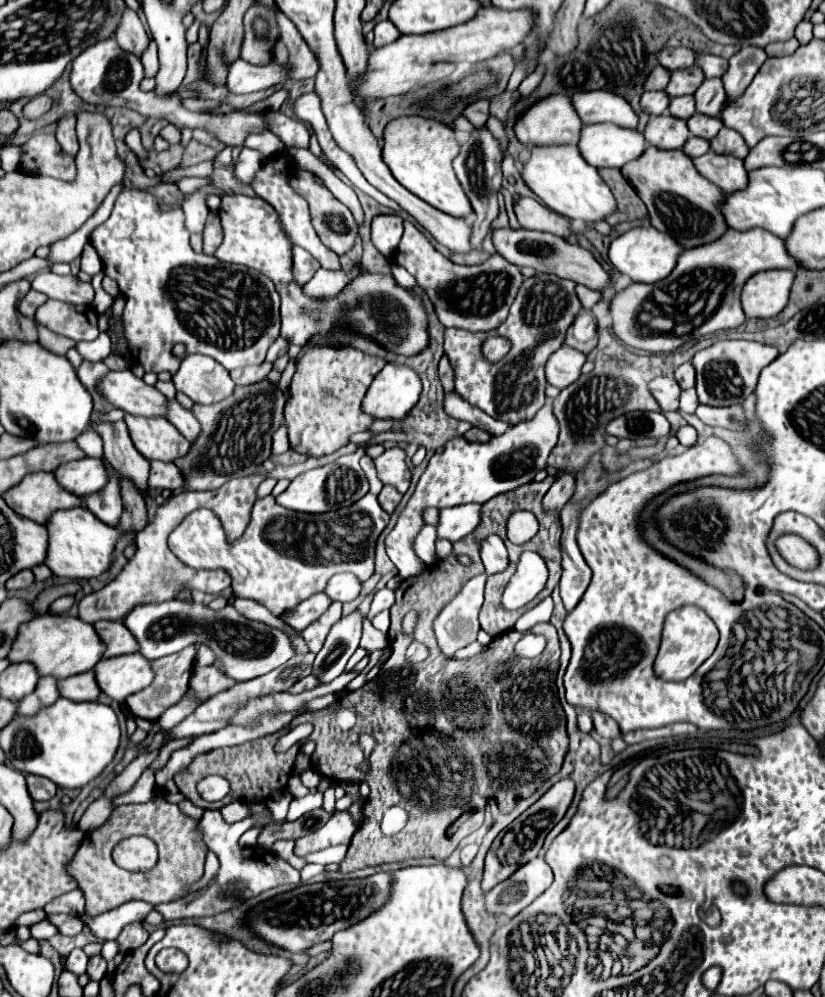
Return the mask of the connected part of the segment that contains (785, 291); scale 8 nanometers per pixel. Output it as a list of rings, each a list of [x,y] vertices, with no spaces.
[[[766,270],[748,278],[742,288],[740,302],[748,318],[772,318],[788,304],[794,282],[792,270]]]

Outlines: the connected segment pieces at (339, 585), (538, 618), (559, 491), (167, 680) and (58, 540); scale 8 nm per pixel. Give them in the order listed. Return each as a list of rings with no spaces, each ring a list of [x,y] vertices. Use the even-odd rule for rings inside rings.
[[[336,574],[326,586],[326,594],[338,602],[352,602],[358,598],[362,582],[352,574]]]
[[[546,598],[546,600],[542,600],[540,604],[536,604],[534,608],[526,610],[526,612],[518,618],[514,630],[518,630],[518,632],[524,634],[524,632],[528,632],[532,626],[536,626],[536,624],[540,624],[540,622],[548,622],[550,616],[552,616],[552,598]]]
[[[562,474],[556,478],[554,486],[548,490],[548,494],[544,496],[544,510],[548,512],[560,512],[560,508],[564,508],[562,504],[566,504],[574,494],[574,478],[570,474]]]
[[[188,646],[176,654],[164,656],[164,658],[156,658],[152,660],[152,672],[154,672],[154,680],[150,686],[146,686],[144,690],[136,692],[126,698],[125,703],[128,709],[135,717],[156,721],[165,711],[180,702],[180,698],[186,694],[188,690],[188,680],[194,668],[194,658],[196,658],[196,646]]]
[[[78,506],[68,510],[52,512],[48,524],[48,554],[44,564],[60,578],[88,580],[96,578],[110,568],[110,554],[120,538],[120,532],[102,520],[96,520],[88,508]]]

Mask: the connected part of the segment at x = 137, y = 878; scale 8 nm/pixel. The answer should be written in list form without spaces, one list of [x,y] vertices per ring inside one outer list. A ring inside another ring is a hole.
[[[154,790],[154,800],[146,804],[128,804],[112,810],[110,818],[94,830],[94,836],[86,836],[68,864],[68,872],[78,880],[80,890],[84,892],[85,912],[94,916],[104,910],[112,910],[130,900],[144,900],[150,904],[180,900],[188,888],[198,882],[204,874],[206,844],[198,830],[200,820],[186,816],[178,804],[172,804],[164,798],[164,790]],[[128,836],[148,836],[158,844],[158,864],[150,872],[128,872],[114,864],[112,848]]]

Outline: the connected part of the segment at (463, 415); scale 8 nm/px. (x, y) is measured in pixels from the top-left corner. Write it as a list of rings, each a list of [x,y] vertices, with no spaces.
[[[454,390],[452,392],[444,392],[444,412],[448,412],[448,416],[452,416],[456,420],[470,422],[472,426],[482,428],[492,436],[504,434],[508,430],[508,424],[504,424],[500,420],[494,420],[486,412],[480,412],[480,408],[476,408],[472,404],[468,404],[466,400],[462,400]]]

